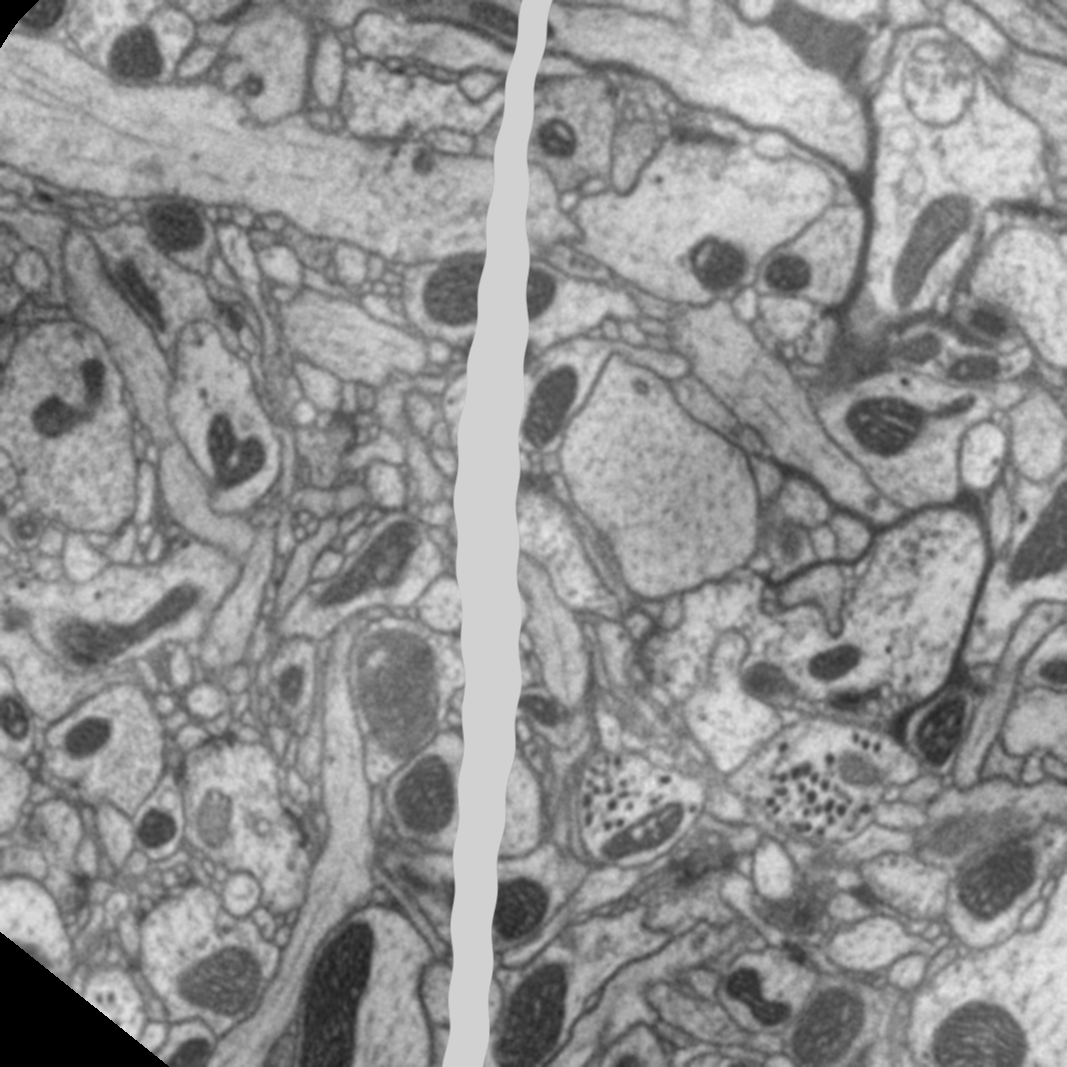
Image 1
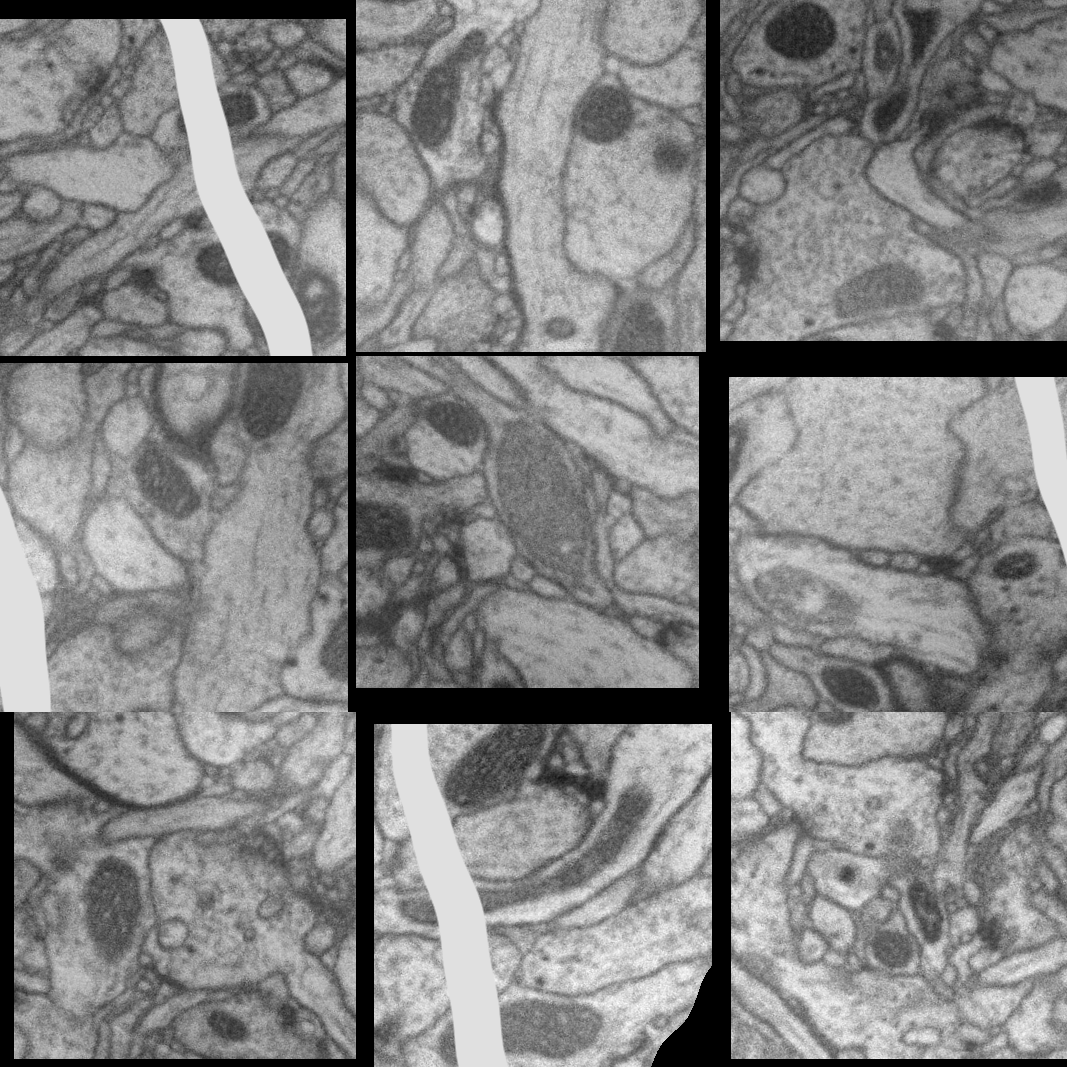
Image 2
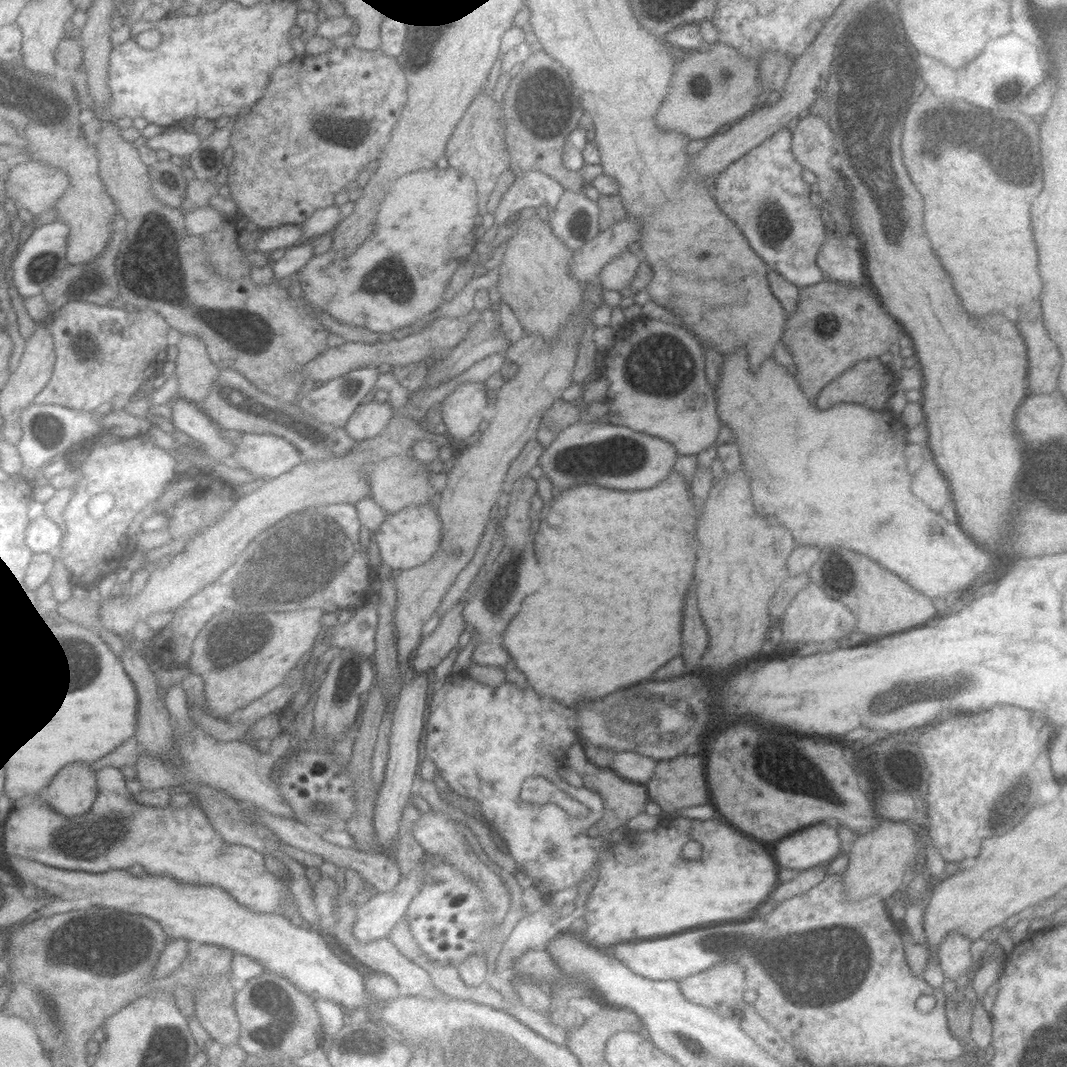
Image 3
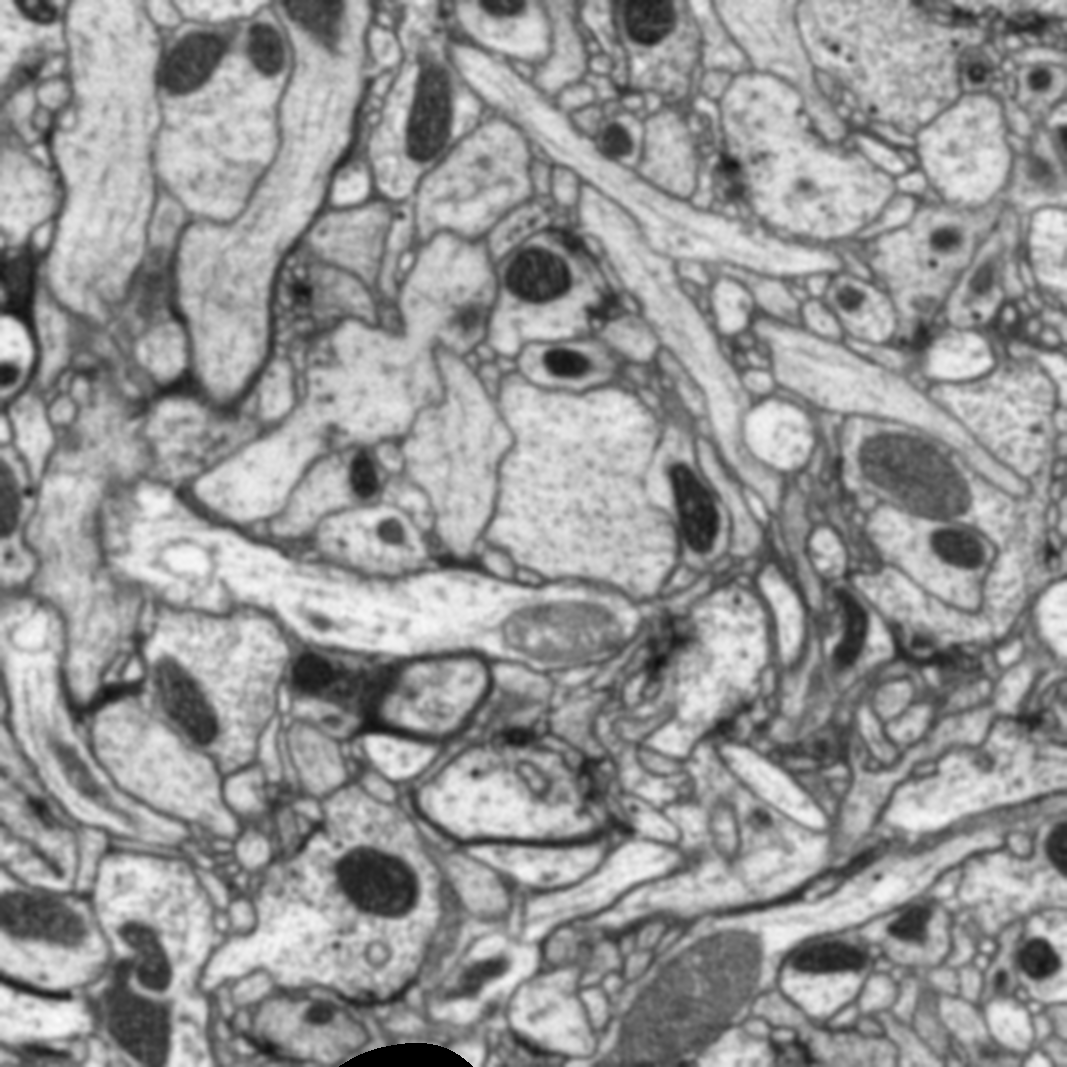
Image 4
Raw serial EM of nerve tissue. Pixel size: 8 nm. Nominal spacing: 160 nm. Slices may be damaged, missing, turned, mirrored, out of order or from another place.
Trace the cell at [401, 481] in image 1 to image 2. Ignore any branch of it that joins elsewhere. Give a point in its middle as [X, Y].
[42, 204]

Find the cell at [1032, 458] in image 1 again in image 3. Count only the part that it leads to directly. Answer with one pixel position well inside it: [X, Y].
[878, 861]

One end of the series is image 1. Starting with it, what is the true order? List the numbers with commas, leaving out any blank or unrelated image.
1, 3, 4, 2

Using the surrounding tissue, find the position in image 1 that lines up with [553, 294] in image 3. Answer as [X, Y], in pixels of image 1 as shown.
[334, 330]

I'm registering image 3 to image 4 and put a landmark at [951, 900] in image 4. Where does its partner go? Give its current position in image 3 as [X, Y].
[255, 993]

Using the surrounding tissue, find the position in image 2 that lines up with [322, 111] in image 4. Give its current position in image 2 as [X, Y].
[534, 153]

